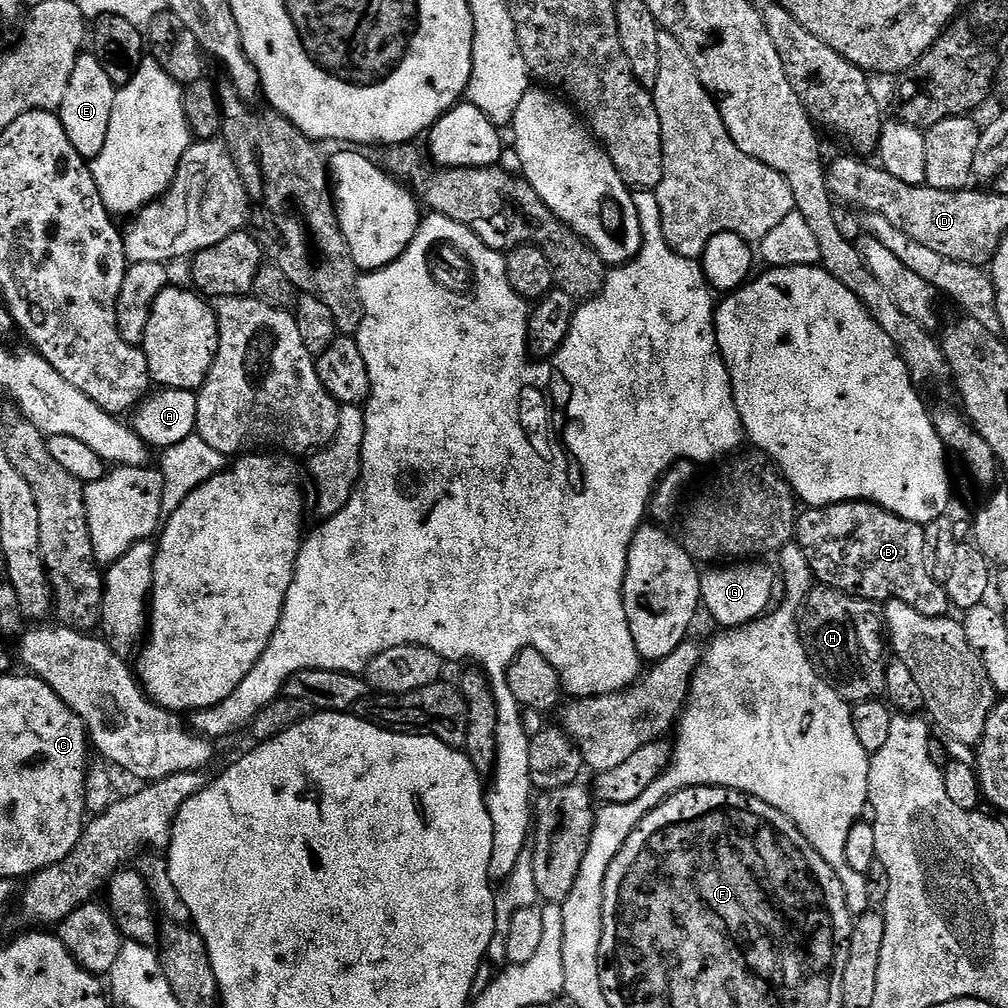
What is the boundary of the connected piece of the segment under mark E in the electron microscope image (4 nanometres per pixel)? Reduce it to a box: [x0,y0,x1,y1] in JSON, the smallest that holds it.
[58,54,117,162]

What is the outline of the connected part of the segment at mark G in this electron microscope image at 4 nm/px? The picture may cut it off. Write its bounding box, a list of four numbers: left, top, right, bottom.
[700,562,778,630]

